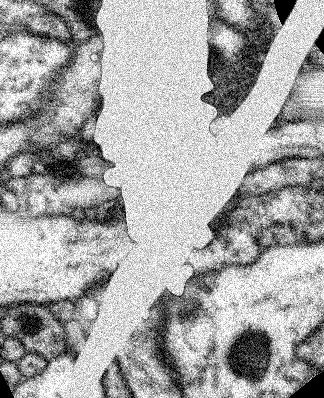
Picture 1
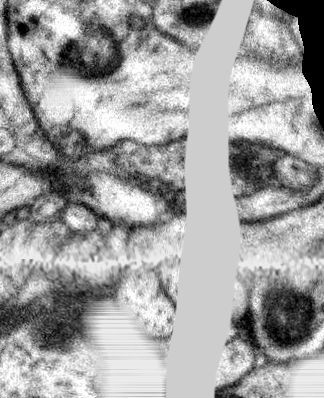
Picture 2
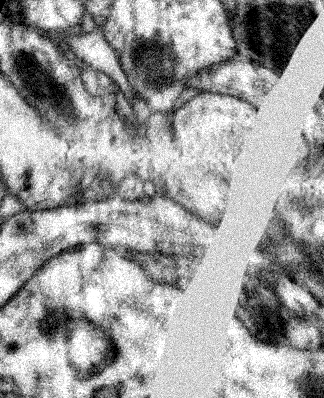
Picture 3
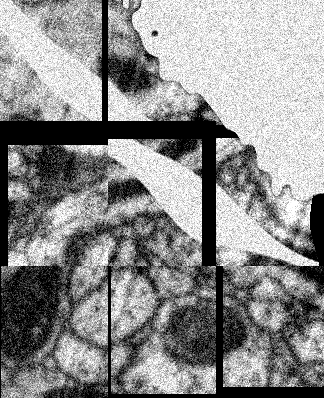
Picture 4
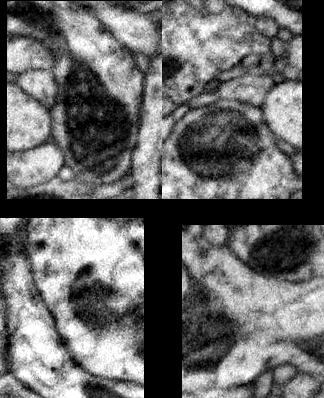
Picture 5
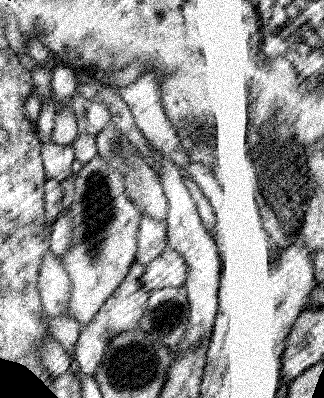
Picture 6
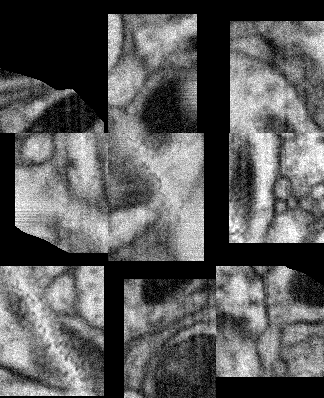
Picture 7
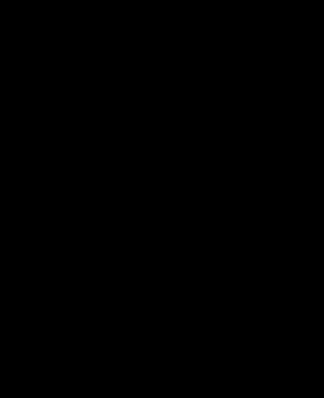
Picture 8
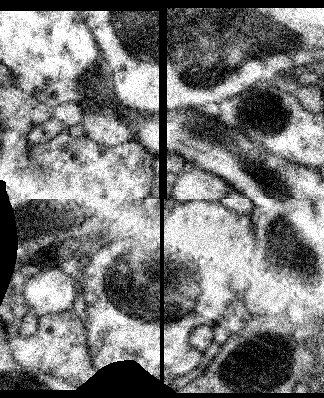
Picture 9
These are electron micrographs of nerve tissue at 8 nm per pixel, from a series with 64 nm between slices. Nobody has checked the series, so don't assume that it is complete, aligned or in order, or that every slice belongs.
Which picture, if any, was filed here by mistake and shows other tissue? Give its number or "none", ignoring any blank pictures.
6

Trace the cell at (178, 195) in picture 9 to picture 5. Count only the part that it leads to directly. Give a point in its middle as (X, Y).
(15, 54)

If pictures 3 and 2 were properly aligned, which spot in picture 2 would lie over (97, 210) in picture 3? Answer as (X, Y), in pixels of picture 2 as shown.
(58, 187)

